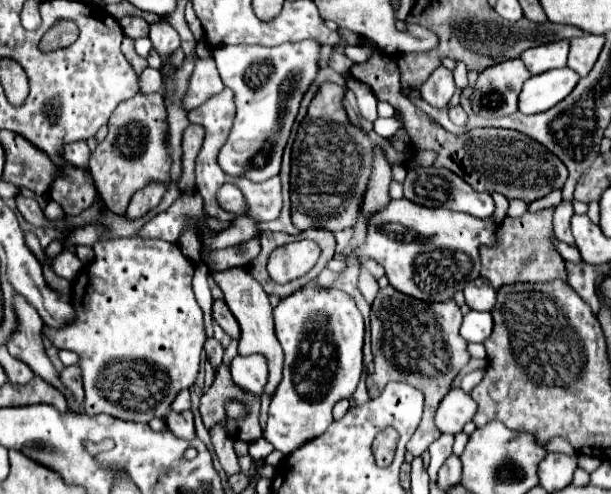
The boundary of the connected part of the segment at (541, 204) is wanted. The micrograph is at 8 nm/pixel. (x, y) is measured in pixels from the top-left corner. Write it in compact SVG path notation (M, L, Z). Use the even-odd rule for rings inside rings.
M552 190L543 198L540 198L530 203L528 212L536 212L548 207L556 207L556 205L558 205L561 202L561 193L562 190Z

